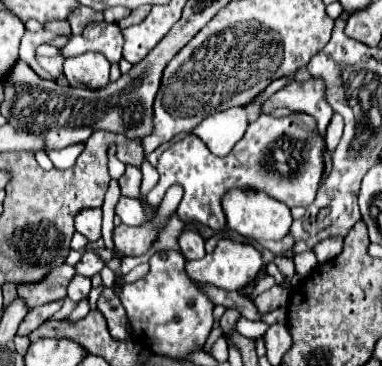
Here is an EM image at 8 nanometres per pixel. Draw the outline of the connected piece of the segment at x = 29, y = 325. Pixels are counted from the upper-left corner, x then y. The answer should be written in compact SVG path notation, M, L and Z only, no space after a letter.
M54 301L54 303L28 311L28 315L22 319L22 323L18 327L18 335L30 335L36 327L40 327L44 321L48 321L60 307L62 307L62 301Z

